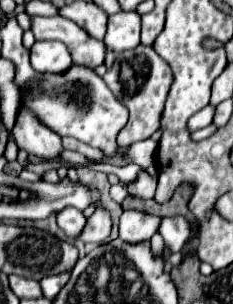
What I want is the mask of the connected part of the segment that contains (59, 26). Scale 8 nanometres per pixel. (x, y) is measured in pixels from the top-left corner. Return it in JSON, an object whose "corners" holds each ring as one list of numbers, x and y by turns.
{"corners":[[30,17,32,27,30,31,38,41,62,41,74,63,96,69,104,63,104,51,106,45,102,41,96,41,84,33,76,23,64,19,64,17]]}

